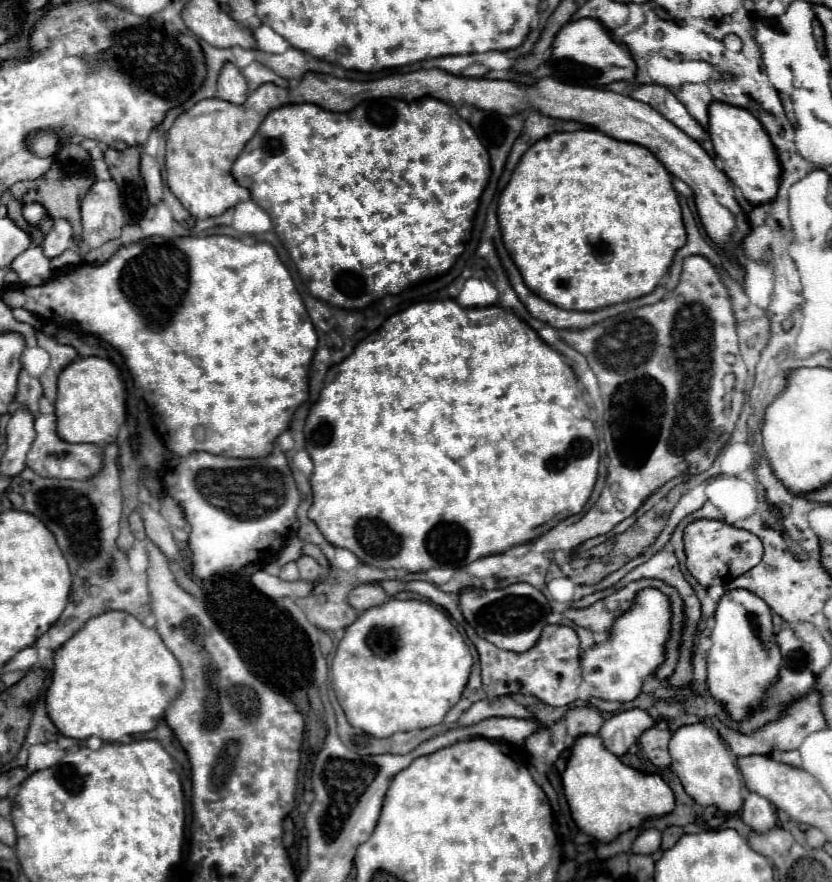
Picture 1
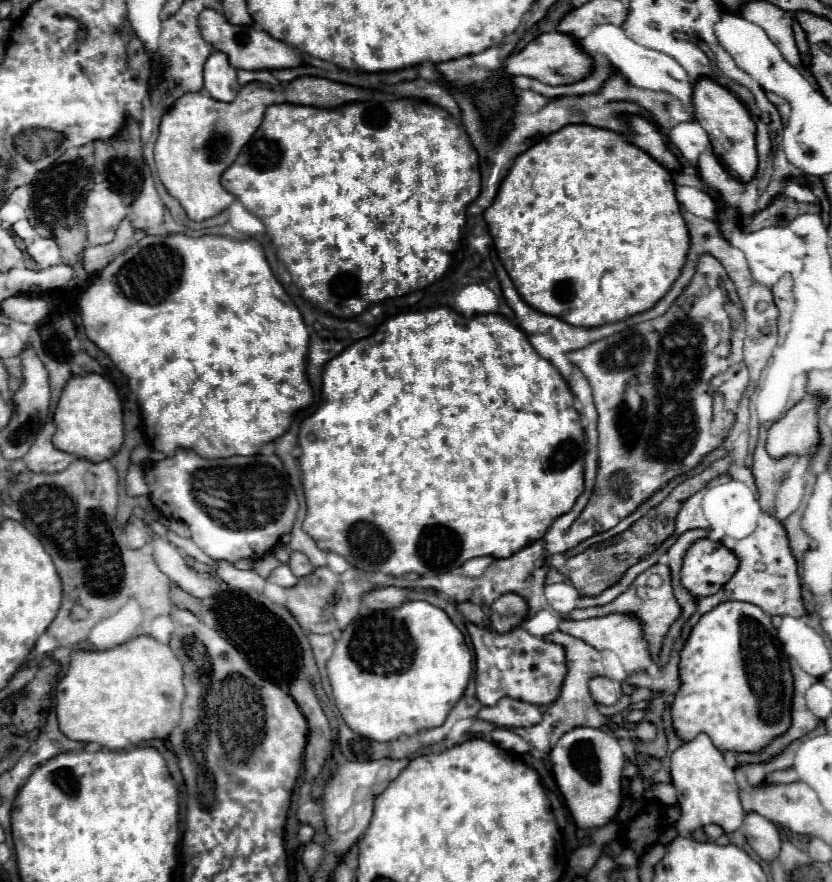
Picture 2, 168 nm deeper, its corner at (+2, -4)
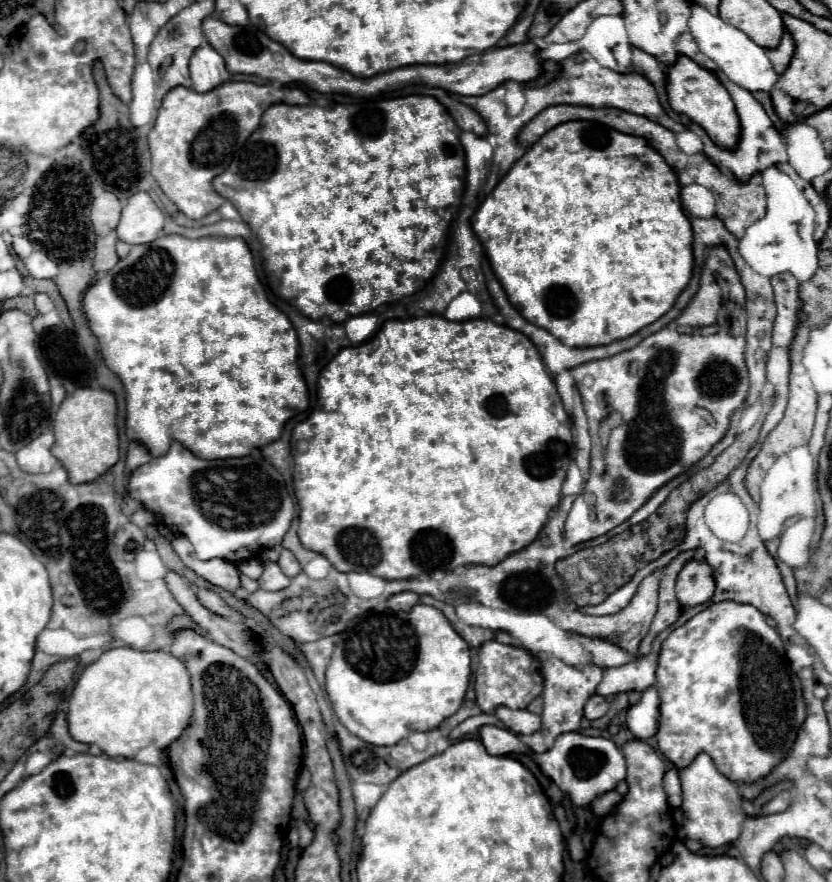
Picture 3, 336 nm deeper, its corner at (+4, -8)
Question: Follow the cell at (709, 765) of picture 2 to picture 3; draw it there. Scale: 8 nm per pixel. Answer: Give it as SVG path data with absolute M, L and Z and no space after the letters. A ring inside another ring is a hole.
M698 753L696 759L684 767L678 769L680 785L682 785L682 813L684 819L678 827L680 839L698 839L702 845L708 847L720 847L734 843L742 833L744 823L744 811L742 811L742 797L738 793L738 785L724 777L708 753Z

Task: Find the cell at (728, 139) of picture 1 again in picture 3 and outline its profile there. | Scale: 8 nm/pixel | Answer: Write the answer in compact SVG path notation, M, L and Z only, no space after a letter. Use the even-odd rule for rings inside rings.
M680 57L678 65L672 65L668 73L668 99L676 113L688 115L694 123L698 123L708 133L708 137L716 145L726 145L728 151L734 151L740 139L738 113L734 109L734 101L730 99L726 87L714 77L714 73L702 69L688 57Z

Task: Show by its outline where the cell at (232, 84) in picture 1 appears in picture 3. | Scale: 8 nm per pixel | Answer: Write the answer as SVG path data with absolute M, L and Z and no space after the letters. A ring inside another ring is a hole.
M204 43L194 51L190 59L190 77L192 87L198 93L208 93L226 83L230 79L230 73L224 65L224 59L208 43Z

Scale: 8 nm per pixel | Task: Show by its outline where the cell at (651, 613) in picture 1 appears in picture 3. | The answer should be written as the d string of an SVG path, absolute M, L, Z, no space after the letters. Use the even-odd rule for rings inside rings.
M592 695L592 697L588 699L586 707L584 707L584 717L590 719L590 721L592 721L592 719L600 719L602 715L606 715L608 707L610 707L610 703L606 701L606 697L602 697L602 695Z

